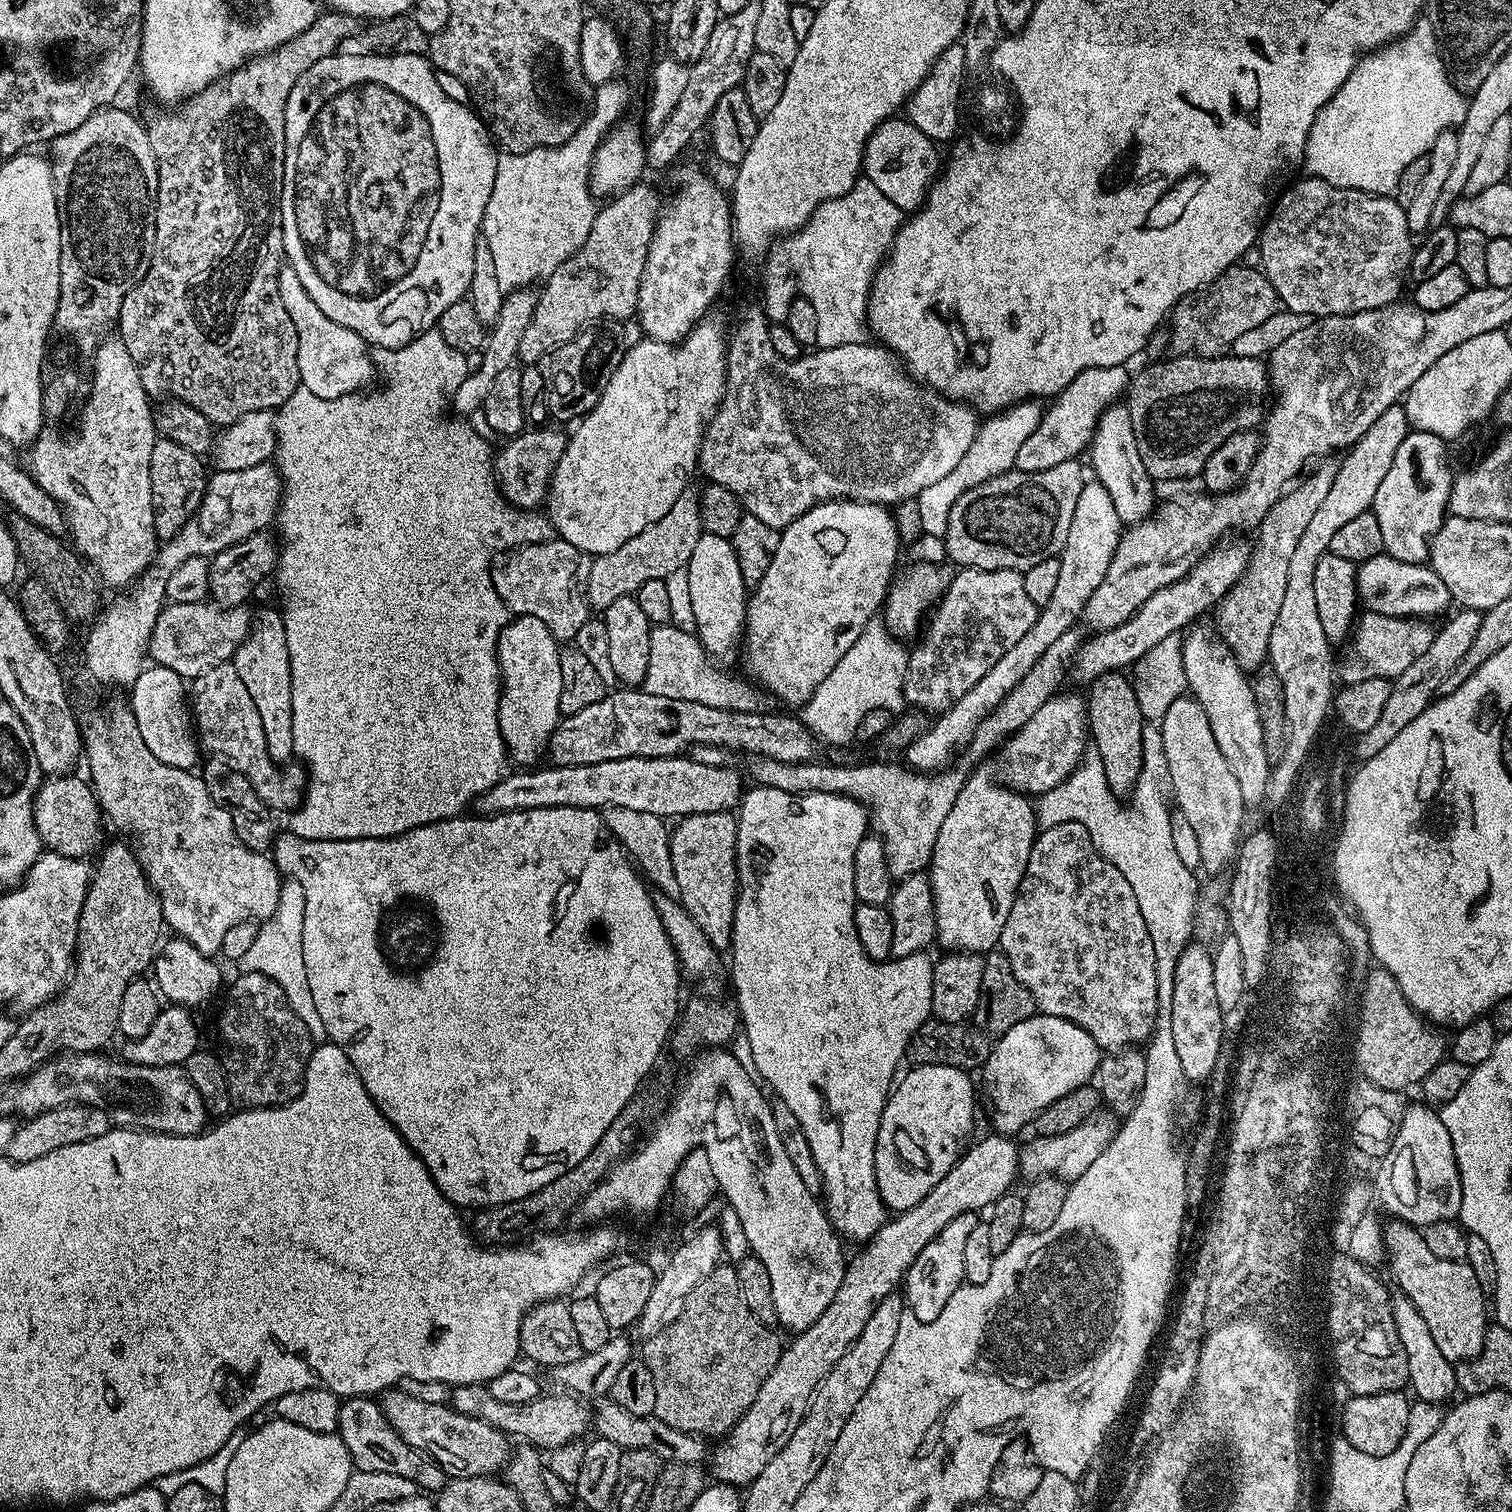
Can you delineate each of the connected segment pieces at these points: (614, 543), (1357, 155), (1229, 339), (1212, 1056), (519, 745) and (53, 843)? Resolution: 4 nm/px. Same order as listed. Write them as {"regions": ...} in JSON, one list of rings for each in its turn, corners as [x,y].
{"regions":[[[[709,315],[701,320],[692,329],[692,333],[685,340],[680,341],[679,344],[667,344],[666,342],[640,338],[640,341],[633,348],[631,345],[625,351],[618,370],[614,370],[610,382],[606,382],[606,390],[602,390],[602,398],[598,398],[597,404],[588,411],[588,415],[573,427],[577,428],[573,430],[572,436],[570,432],[567,437],[564,453],[556,464],[556,472],[552,476],[552,482],[548,490],[546,515],[556,528],[557,537],[570,542],[570,546],[582,550],[587,556],[595,558],[602,554],[610,554],[610,550],[618,550],[618,546],[630,542],[630,538],[636,537],[637,534],[642,534],[642,530],[646,530],[654,522],[658,522],[658,518],[665,516],[670,510],[670,506],[674,506],[674,502],[678,502],[678,494],[682,494],[682,490],[689,487],[688,475],[692,471],[694,473],[697,471],[700,459],[700,443],[704,437],[705,427],[708,421],[712,419],[713,414],[716,413],[721,402],[724,401],[724,387],[728,381],[726,328],[724,332],[723,322],[718,317],[711,316]]],[[[1417,19],[1411,30],[1399,40],[1361,56],[1350,78],[1342,82],[1338,94],[1318,110],[1314,126],[1310,126],[1303,167],[1308,176],[1317,176],[1334,186],[1392,196],[1398,178],[1402,178],[1402,170],[1406,170],[1414,158],[1427,154],[1440,132],[1459,126],[1467,109],[1465,93],[1450,79],[1436,31],[1427,19]]],[[[1233,266],[1225,270],[1222,274],[1218,274],[1218,278],[1214,278],[1210,283],[1203,284],[1198,290],[1194,290],[1190,294],[1186,294],[1180,301],[1173,306],[1170,313],[1170,334],[1169,342],[1170,348],[1173,353],[1177,356],[1223,356],[1225,354],[1231,353],[1232,343],[1235,342],[1236,338],[1241,337],[1248,330],[1254,328],[1254,326],[1259,326],[1262,322],[1266,322],[1271,315],[1274,315],[1278,311],[1278,301],[1276,299],[1276,291],[1274,286],[1269,280],[1264,276],[1263,271],[1259,267],[1253,266],[1253,268],[1240,268],[1244,266]]],[[[1185,944],[1174,970],[1174,994],[1170,1030],[1174,1030],[1174,1047],[1178,1049],[1178,1062],[1185,1081],[1207,1081],[1223,1040],[1223,1010],[1220,1006],[1221,989],[1214,980],[1213,953],[1200,944]]],[[[516,616],[500,632],[496,643],[496,657],[500,663],[500,705],[498,726],[504,739],[509,761],[516,766],[532,766],[539,756],[545,755],[548,739],[562,719],[560,699],[562,698],[562,666],[560,665],[561,645],[550,634],[546,622],[533,616]]],[[[76,774],[45,779],[36,790],[36,799],[32,802],[32,817],[41,845],[47,851],[78,860],[91,857],[91,852],[95,853],[105,843],[105,825],[102,823],[102,813],[95,791],[87,779],[79,780]]]]}

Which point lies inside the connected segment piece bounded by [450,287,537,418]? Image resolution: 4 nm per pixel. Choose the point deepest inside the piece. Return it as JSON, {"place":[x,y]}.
{"place":[500,348]}

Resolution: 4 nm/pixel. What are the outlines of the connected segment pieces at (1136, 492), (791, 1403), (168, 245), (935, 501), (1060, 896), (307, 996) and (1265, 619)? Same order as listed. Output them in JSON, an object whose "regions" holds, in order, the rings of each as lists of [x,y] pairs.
{"regions":[[[[1117,402],[1100,415],[1096,433],[1092,435],[1090,453],[1095,479],[1110,494],[1118,514],[1125,521],[1132,522],[1153,511],[1152,487],[1154,481],[1146,466],[1142,466],[1142,454],[1138,454],[1138,438],[1134,438],[1134,426],[1123,403]]],[[[989,1135],[982,1137],[976,1146],[974,1144],[965,1148],[964,1155],[950,1170],[950,1174],[946,1174],[946,1178],[942,1178],[942,1182],[938,1182],[938,1186],[934,1186],[934,1190],[930,1190],[930,1194],[926,1194],[926,1198],[922,1198],[922,1202],[910,1206],[904,1212],[895,1213],[890,1222],[883,1224],[872,1237],[863,1241],[861,1248],[864,1249],[861,1250],[860,1256],[854,1258],[852,1256],[847,1261],[842,1284],[838,1287],[838,1292],[831,1299],[829,1306],[822,1311],[822,1316],[802,1334],[791,1337],[792,1345],[789,1348],[787,1345],[781,1351],[774,1370],[770,1370],[770,1378],[766,1378],[766,1382],[762,1382],[762,1390],[758,1390],[758,1398],[754,1398],[748,1413],[732,1427],[731,1432],[717,1443],[721,1444],[711,1453],[710,1460],[716,1463],[712,1472],[716,1475],[715,1479],[719,1483],[729,1486],[752,1484],[754,1478],[758,1478],[758,1474],[762,1474],[764,1464],[770,1462],[770,1458],[774,1454],[778,1454],[778,1450],[782,1450],[782,1446],[786,1446],[786,1442],[790,1442],[790,1434],[794,1434],[794,1430],[798,1430],[798,1422],[802,1422],[808,1404],[812,1401],[813,1394],[816,1393],[816,1388],[826,1378],[826,1374],[830,1374],[830,1370],[834,1370],[834,1362],[838,1362],[838,1358],[842,1358],[842,1354],[846,1354],[846,1350],[850,1350],[854,1338],[858,1338],[858,1334],[862,1334],[862,1326],[866,1326],[870,1314],[874,1314],[874,1310],[878,1310],[878,1302],[882,1302],[882,1298],[893,1295],[893,1292],[903,1285],[904,1275],[910,1270],[914,1258],[918,1258],[918,1254],[922,1254],[922,1250],[927,1244],[950,1221],[958,1218],[958,1214],[979,1213],[980,1208],[991,1209],[992,1204],[998,1202],[998,1198],[1013,1191],[1012,1183],[1018,1180],[1020,1171],[1020,1148],[1018,1144],[1015,1144],[1016,1140],[1007,1135]]],[[[333,10],[325,11],[317,16],[314,22],[310,22],[306,30],[295,33],[290,42],[278,46],[273,52],[253,56],[241,68],[227,72],[213,84],[208,84],[201,92],[187,97],[177,107],[181,107],[177,112],[164,112],[152,121],[147,121],[150,146],[158,162],[154,254],[146,274],[141,276],[140,281],[122,300],[118,335],[126,350],[130,350],[130,358],[134,358],[134,366],[138,366],[138,378],[142,378],[142,386],[148,391],[149,397],[181,400],[194,406],[194,410],[206,414],[206,418],[212,421],[213,425],[227,426],[238,422],[242,414],[258,410],[279,410],[288,401],[290,394],[294,394],[296,389],[301,387],[298,374],[298,330],[294,330],[294,322],[290,322],[290,314],[286,314],[286,306],[282,306],[282,298],[278,294],[278,274],[285,259],[280,195],[286,154],[286,102],[290,98],[290,90],[294,90],[294,82],[298,82],[302,73],[310,70],[314,62],[322,62],[322,58],[337,55],[340,44],[346,42],[346,38],[350,38],[350,34],[354,34],[361,26],[362,20],[358,17]]],[[[1035,399],[1022,400],[1011,408],[991,415],[988,420],[979,425],[976,430],[974,442],[970,442],[970,450],[938,482],[933,482],[931,486],[926,486],[914,499],[918,506],[918,518],[922,521],[922,533],[934,534],[935,536],[944,536],[946,534],[946,522],[949,521],[950,506],[966,494],[974,486],[986,482],[1003,472],[1013,471],[1016,467],[1018,450],[1026,443],[1026,438],[1038,430],[1038,422],[1044,416],[1044,408],[1041,407]]],[[[1067,820],[1058,826],[1043,829],[1037,835],[1034,846],[1030,850],[1030,862],[1026,862],[1026,874],[1022,874],[1022,882],[1018,886],[1018,894],[1014,898],[1014,906],[1010,906],[1010,918],[1006,918],[1006,926],[1002,926],[1002,934],[998,945],[999,951],[1010,958],[1010,966],[1018,977],[1018,982],[1030,990],[1037,1009],[1045,1016],[1057,1016],[1068,1019],[1082,1027],[1094,1038],[1094,1042],[1105,1053],[1118,1052],[1121,1048],[1143,1045],[1151,1038],[1156,1028],[1156,1015],[1160,1013],[1158,1006],[1158,974],[1154,958],[1154,942],[1150,942],[1150,930],[1146,930],[1146,921],[1142,918],[1142,910],[1138,910],[1138,898],[1134,898],[1134,889],[1130,882],[1122,878],[1122,870],[1114,866],[1108,859],[1096,851],[1086,826],[1077,820]]],[[[292,877],[281,881],[278,906],[270,919],[263,921],[258,927],[253,945],[238,961],[240,970],[250,973],[266,974],[272,981],[281,986],[284,997],[287,998],[291,1009],[298,1014],[298,1018],[307,1026],[313,1043],[325,1043],[327,1036],[322,1018],[315,1009],[309,983],[306,979],[306,962],[303,961],[302,937],[303,919],[305,917],[305,890],[302,884]]],[[[1332,462],[1317,463],[1303,479],[1289,487],[1281,500],[1274,502],[1270,514],[1266,514],[1255,533],[1257,536],[1252,554],[1239,582],[1220,599],[1214,609],[1214,628],[1219,639],[1236,655],[1241,668],[1249,674],[1255,673],[1269,659],[1270,634],[1274,630],[1285,597],[1290,558],[1293,557],[1306,526],[1317,513],[1318,506],[1330,491],[1330,486],[1334,484],[1337,465],[1328,463]]]]}

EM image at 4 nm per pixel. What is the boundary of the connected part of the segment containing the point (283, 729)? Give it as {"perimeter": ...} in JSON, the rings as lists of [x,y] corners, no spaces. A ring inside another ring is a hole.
{"perimeter":[[[264,608],[252,618],[248,637],[238,646],[230,663],[238,670],[246,691],[262,718],[262,732],[266,734],[266,750],[277,762],[289,761],[294,754],[294,702],[290,698],[290,650],[286,650],[286,626],[279,611]]]}

